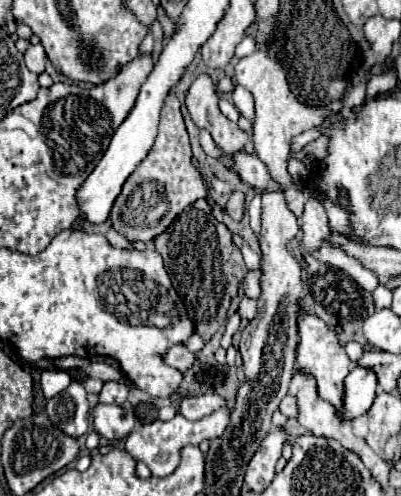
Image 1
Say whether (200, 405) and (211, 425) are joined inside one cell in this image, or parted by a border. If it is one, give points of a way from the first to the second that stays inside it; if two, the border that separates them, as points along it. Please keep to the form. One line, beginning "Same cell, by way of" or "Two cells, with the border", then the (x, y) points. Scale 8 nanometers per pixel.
Two cells, with the border (178, 412), (182, 414), (184, 418), (194, 421), (201, 420), (206, 416), (210, 416), (210, 414), (217, 412), (221, 407), (225, 407)

